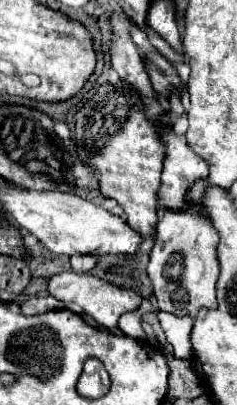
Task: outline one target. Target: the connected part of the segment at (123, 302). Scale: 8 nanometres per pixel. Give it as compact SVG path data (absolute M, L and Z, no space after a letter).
M60 273L60 275L54 275L50 281L48 281L48 293L60 301L64 301L68 307L70 305L78 305L82 307L90 317L94 317L100 325L108 327L108 329L116 329L118 327L118 319L120 315L128 313L128 311L136 311L142 303L142 295L136 293L134 289L122 289L118 285L112 285L104 279L98 279L94 275L88 275L88 273Z

